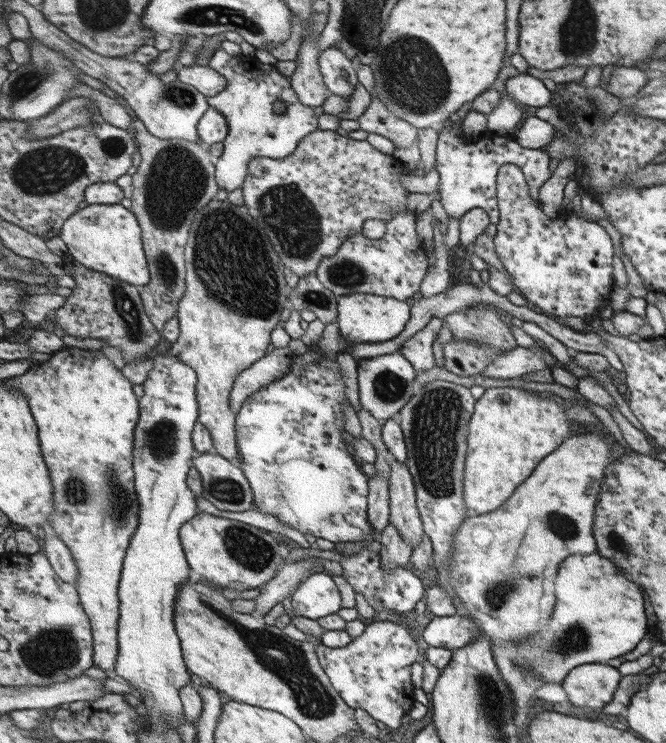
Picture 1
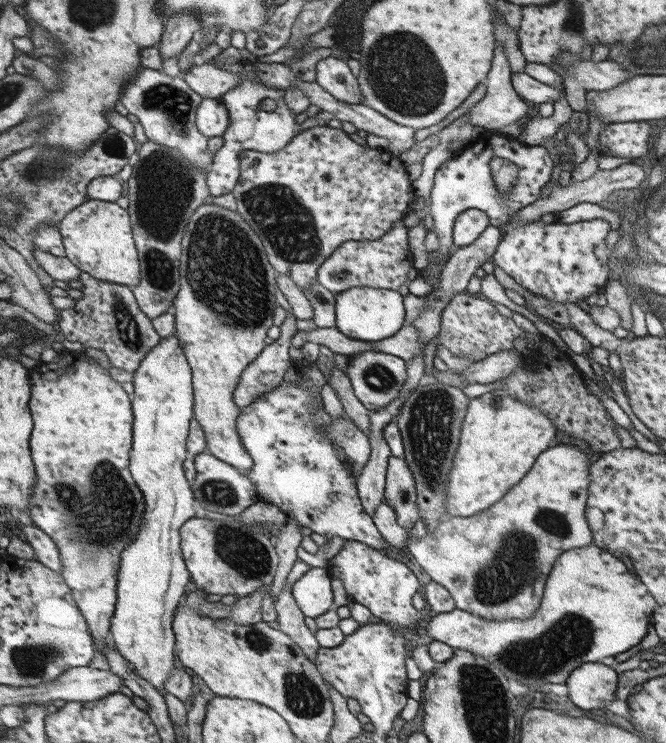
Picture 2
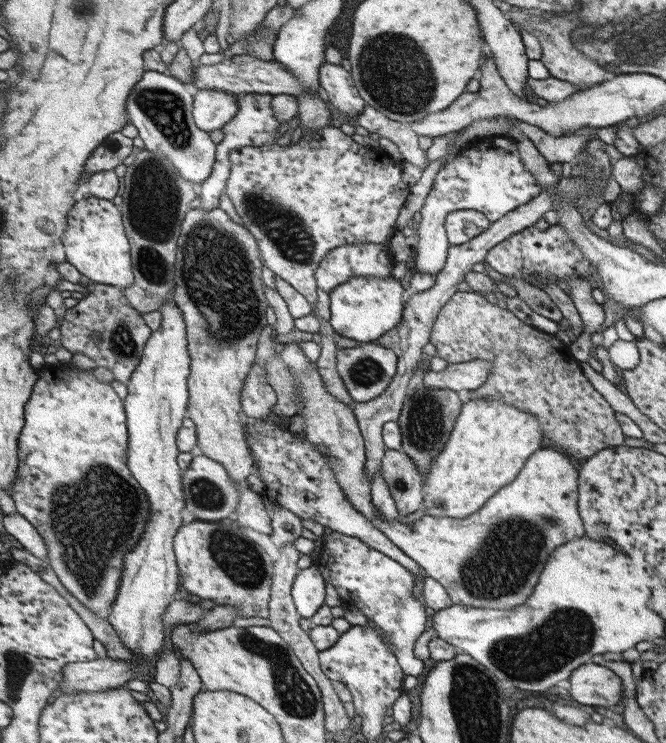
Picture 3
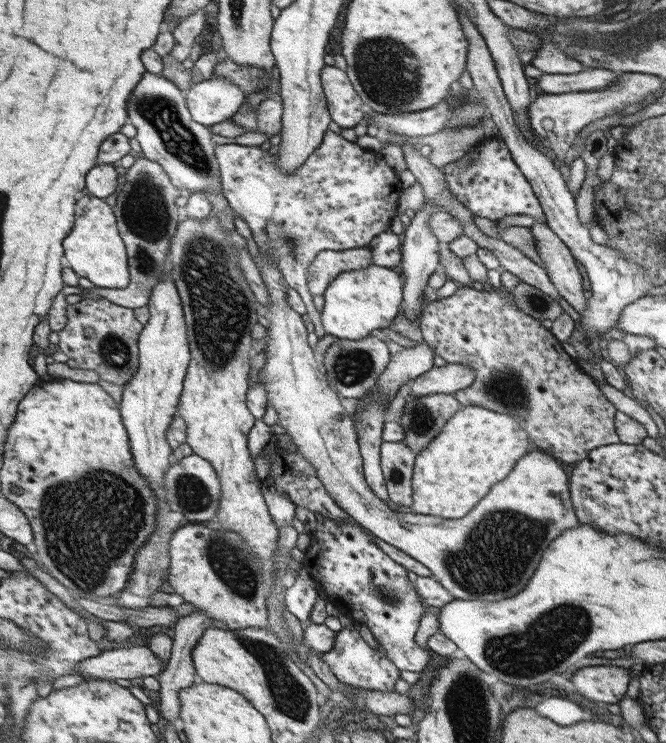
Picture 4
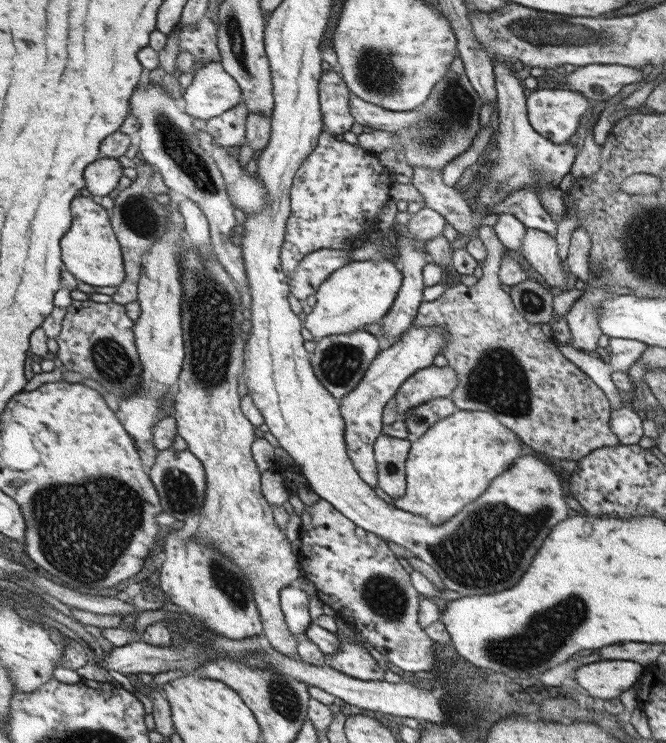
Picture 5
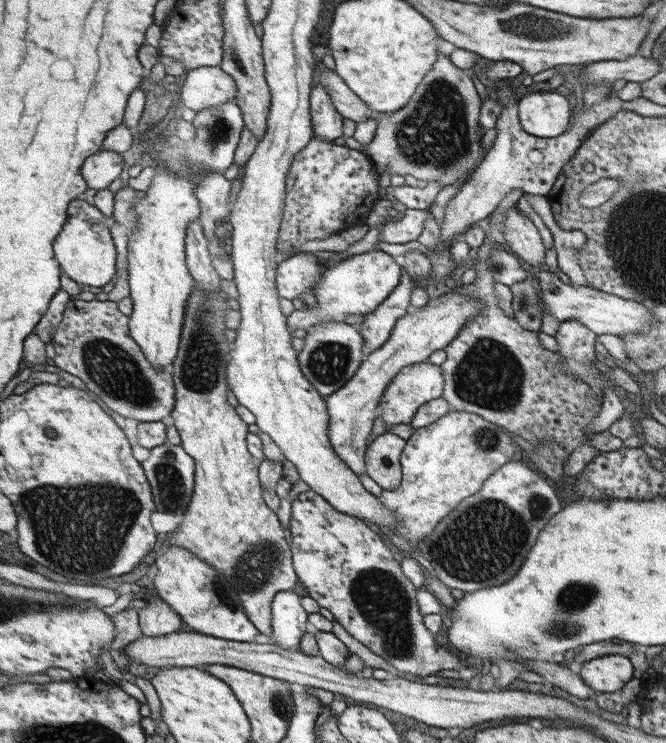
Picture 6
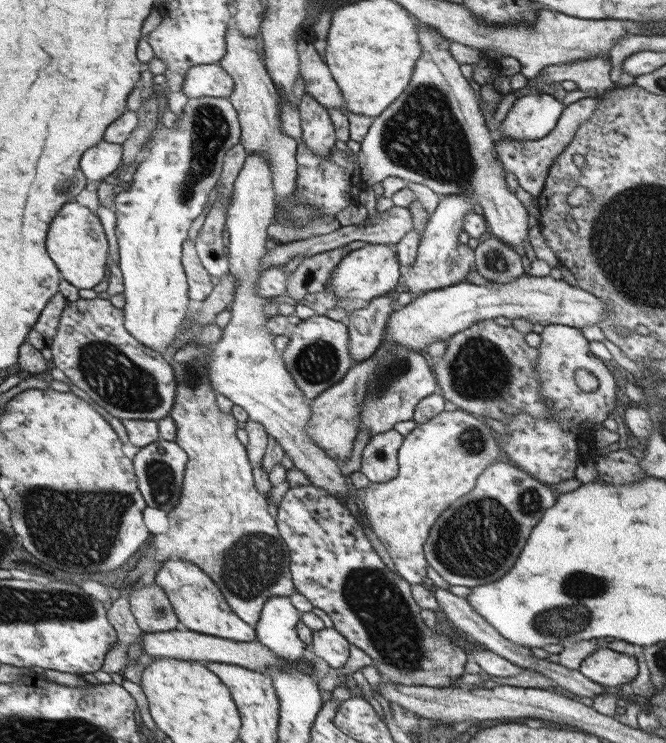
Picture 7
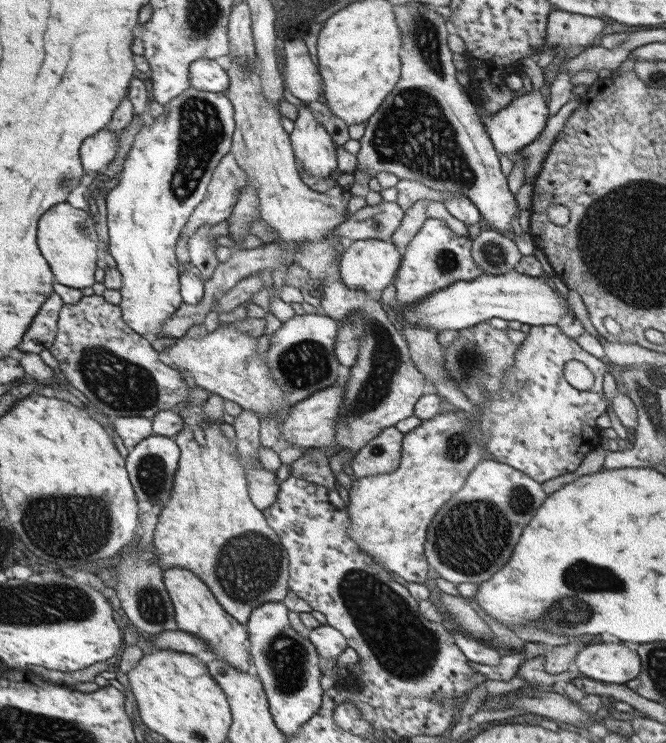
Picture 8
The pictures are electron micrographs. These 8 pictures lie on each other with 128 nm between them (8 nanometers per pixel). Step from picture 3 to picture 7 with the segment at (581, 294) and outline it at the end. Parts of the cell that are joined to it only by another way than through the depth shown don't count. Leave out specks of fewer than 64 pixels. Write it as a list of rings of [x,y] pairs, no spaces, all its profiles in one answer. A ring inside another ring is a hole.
[[[417,21],[417,29],[423,51],[412,79],[404,93],[375,118],[356,153],[363,179],[367,185],[373,185],[388,176],[398,176],[427,186],[441,197],[464,193],[483,208],[491,236],[516,249],[524,246],[528,240],[528,212],[506,186],[476,92],[448,52],[452,42],[421,21]]]

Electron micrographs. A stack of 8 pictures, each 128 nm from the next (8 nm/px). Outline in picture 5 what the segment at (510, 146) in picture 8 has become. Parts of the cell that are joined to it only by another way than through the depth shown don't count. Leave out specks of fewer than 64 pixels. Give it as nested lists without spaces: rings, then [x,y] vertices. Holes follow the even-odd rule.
[[[536,89],[529,97],[529,117],[542,137],[549,138],[554,144],[564,144],[576,133],[580,118],[594,104],[580,92]]]

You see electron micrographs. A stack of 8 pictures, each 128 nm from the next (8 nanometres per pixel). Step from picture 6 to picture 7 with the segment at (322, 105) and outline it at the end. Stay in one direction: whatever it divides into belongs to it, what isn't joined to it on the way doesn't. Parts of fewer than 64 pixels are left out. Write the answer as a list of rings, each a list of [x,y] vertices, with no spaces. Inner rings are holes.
[[[306,94],[301,102],[301,112],[303,116],[304,137],[312,152],[318,156],[325,157],[334,149],[333,120],[331,114],[326,112],[325,106],[318,104],[310,94]]]

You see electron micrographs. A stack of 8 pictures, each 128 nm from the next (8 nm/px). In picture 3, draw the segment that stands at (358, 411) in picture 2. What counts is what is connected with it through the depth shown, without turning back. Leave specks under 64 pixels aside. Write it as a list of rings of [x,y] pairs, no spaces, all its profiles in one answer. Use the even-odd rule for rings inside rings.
[[[332,126],[304,134],[301,141],[292,146],[287,146],[285,141],[281,141],[279,145],[245,147],[234,150],[231,157],[233,176],[226,193],[231,197],[243,224],[257,236],[265,264],[308,297],[313,310],[311,315],[320,322],[322,348],[320,357],[315,362],[318,372],[321,372],[329,393],[354,409],[357,402],[352,398],[337,369],[338,347],[334,343],[335,330],[330,322],[315,313],[318,289],[315,270],[326,254],[337,246],[356,243],[380,244],[384,243],[390,234],[394,234],[396,218],[399,218],[398,208],[405,206],[404,196],[411,194],[406,190],[408,184],[402,182],[400,166],[388,154],[384,156],[380,147],[376,147],[376,150],[374,147],[364,148],[342,132],[342,129]]]

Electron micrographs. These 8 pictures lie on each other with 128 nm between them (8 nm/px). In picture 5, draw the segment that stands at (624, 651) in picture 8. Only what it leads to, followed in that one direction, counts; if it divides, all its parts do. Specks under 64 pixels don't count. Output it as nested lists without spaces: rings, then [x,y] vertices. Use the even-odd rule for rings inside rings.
[[[601,659],[578,667],[575,679],[590,696],[610,700],[618,698],[639,680],[644,669],[641,664],[630,660]]]

